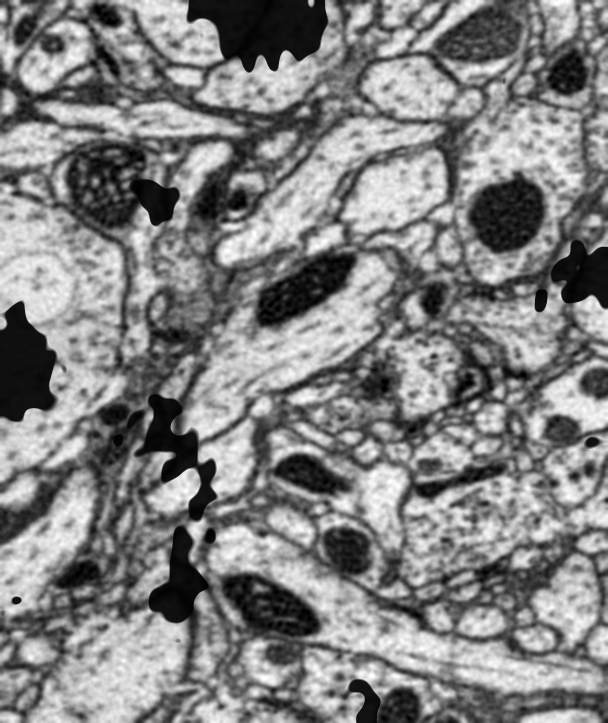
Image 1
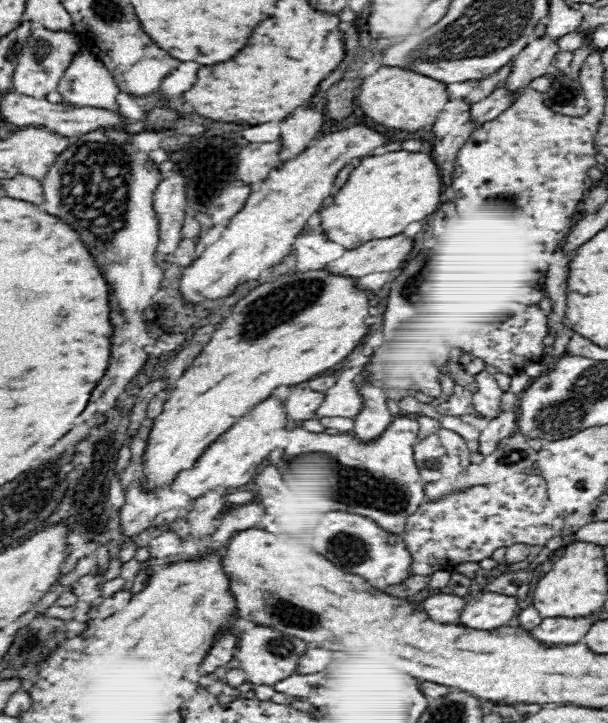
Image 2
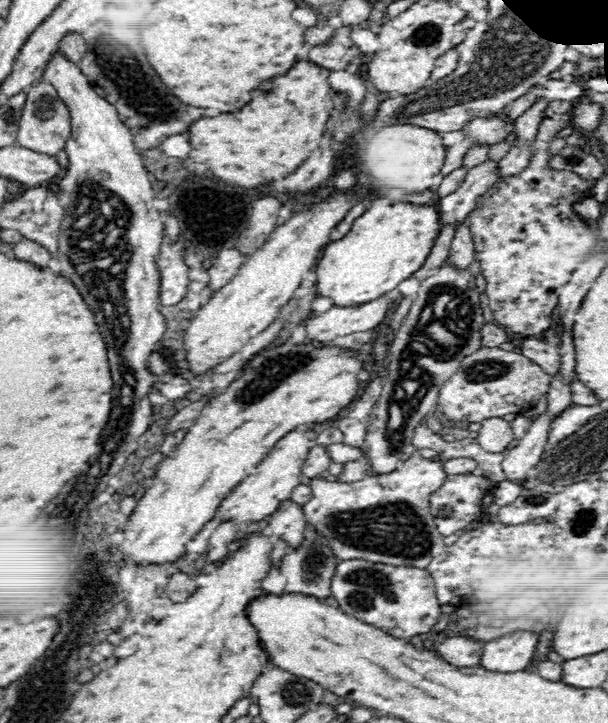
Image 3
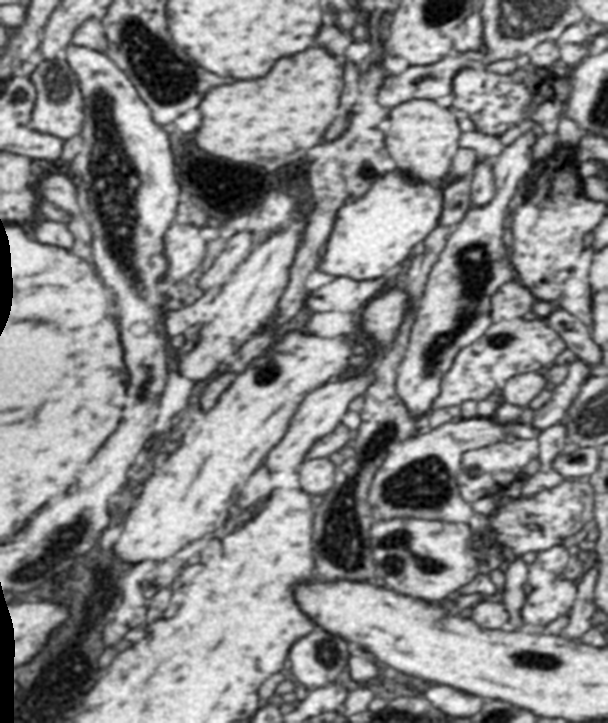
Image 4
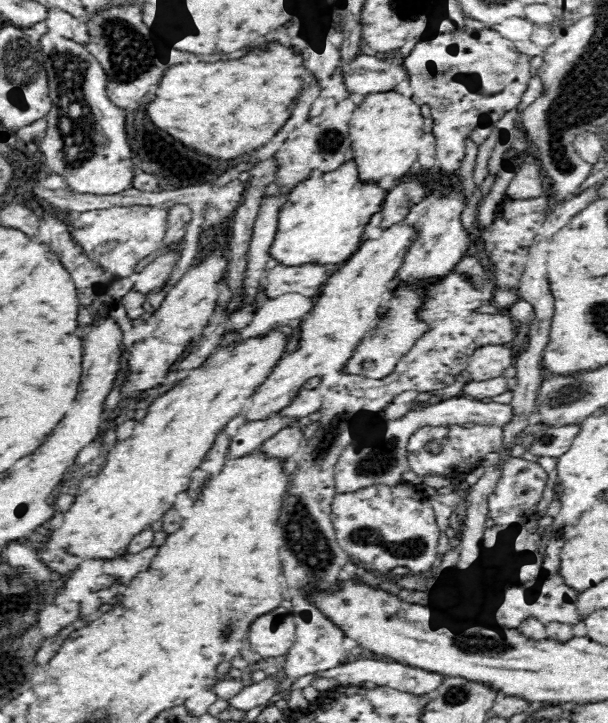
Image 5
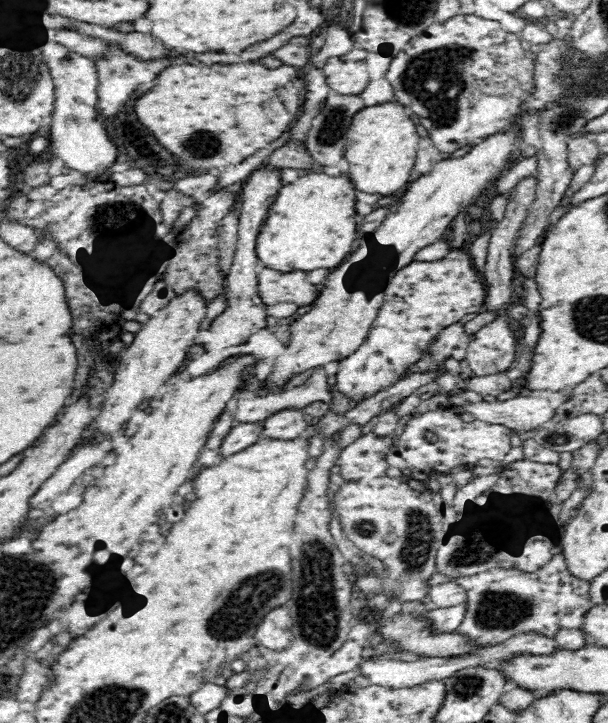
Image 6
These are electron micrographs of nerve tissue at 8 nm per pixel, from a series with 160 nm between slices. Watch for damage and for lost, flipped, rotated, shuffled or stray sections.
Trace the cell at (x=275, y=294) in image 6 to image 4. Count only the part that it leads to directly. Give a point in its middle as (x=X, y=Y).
(x=344, y=294)

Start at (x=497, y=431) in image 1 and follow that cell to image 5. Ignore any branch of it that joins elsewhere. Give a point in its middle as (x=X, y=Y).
(x=490, y=361)

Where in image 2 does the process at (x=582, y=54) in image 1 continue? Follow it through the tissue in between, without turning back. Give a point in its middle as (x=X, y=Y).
(x=567, y=98)

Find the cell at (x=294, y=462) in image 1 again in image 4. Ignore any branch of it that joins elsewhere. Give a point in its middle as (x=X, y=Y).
(x=420, y=479)

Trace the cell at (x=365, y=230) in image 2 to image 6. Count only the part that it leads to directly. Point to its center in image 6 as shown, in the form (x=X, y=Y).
(x=311, y=226)

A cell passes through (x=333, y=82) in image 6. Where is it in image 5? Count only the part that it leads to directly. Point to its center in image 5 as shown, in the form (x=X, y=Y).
(x=366, y=75)

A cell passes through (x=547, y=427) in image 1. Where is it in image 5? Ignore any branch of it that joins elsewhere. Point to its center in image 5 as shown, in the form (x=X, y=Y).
(x=561, y=401)

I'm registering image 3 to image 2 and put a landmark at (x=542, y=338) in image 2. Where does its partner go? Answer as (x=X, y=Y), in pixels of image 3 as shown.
(x=554, y=388)

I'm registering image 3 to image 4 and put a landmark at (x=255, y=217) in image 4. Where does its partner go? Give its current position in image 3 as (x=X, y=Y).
(x=232, y=247)

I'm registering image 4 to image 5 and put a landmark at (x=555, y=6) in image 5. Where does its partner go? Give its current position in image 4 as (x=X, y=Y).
(x=585, y=19)

